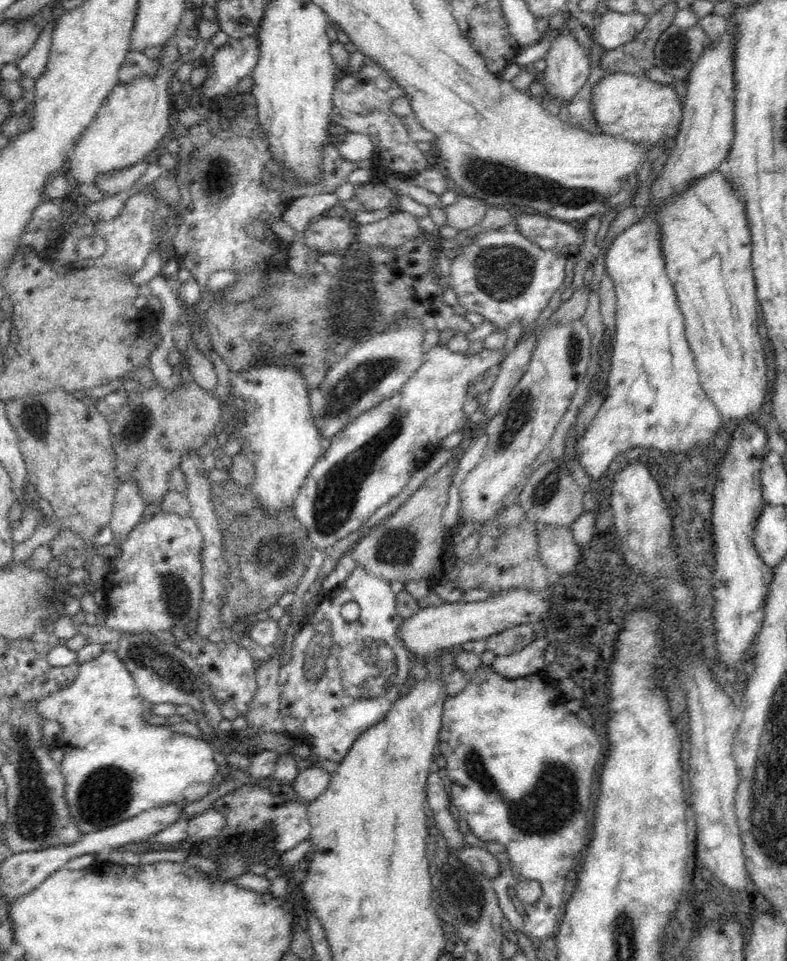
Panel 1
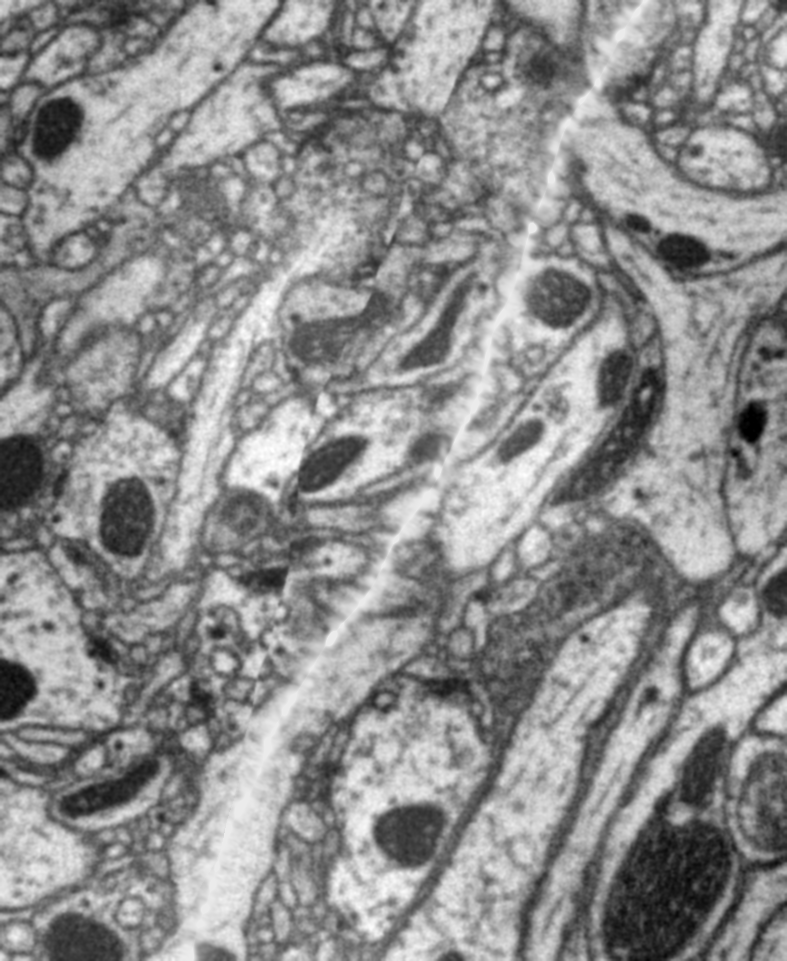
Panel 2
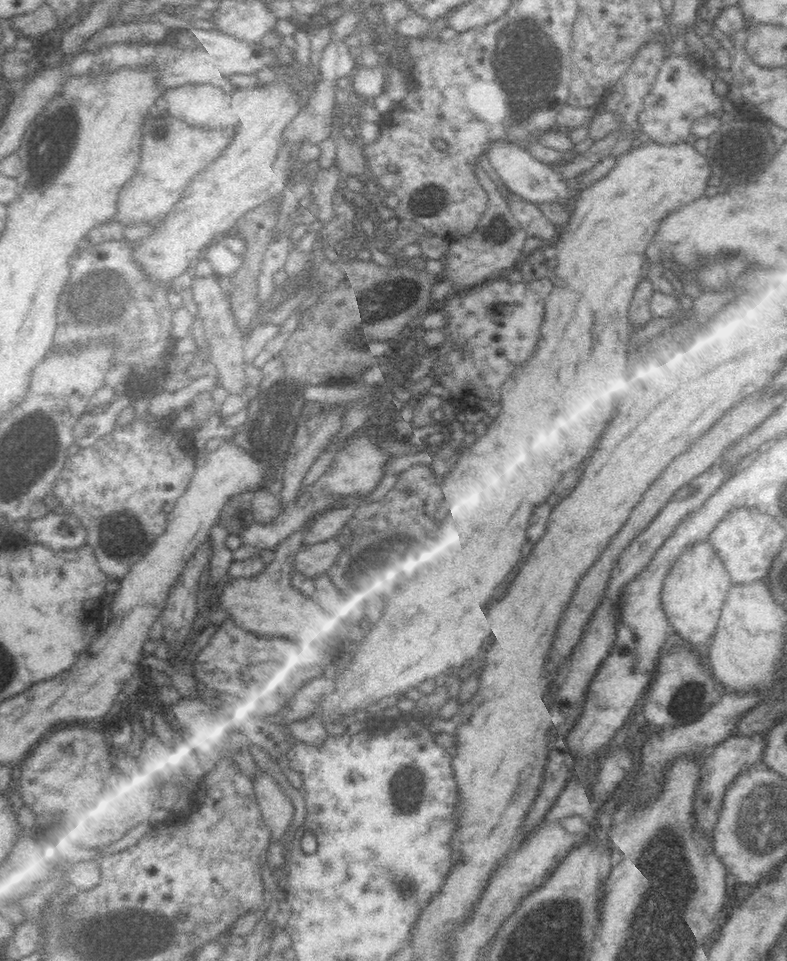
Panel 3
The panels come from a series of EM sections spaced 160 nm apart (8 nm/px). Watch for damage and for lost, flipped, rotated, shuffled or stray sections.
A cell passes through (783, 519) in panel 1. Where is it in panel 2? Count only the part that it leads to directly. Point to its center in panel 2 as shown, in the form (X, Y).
(712, 651)

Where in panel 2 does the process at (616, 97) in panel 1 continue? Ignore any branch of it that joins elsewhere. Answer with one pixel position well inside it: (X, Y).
(720, 157)

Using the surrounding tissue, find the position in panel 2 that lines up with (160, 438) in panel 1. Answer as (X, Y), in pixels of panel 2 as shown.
(185, 377)

